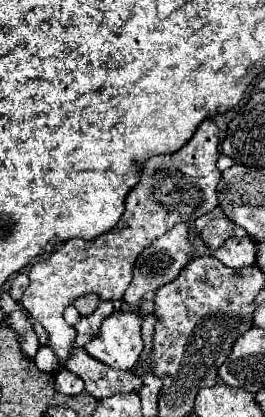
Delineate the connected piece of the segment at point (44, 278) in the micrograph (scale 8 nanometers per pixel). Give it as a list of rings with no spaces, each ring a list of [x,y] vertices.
[[[213,120],[199,124],[193,138],[175,154],[153,156],[147,160],[141,174],[141,182],[127,196],[123,218],[109,232],[95,240],[67,240],[51,256],[41,258],[29,270],[29,288],[25,290],[21,304],[31,316],[49,332],[51,350],[63,362],[71,348],[75,330],[63,320],[63,310],[73,304],[75,298],[99,292],[99,298],[121,300],[133,278],[133,264],[137,256],[155,238],[169,232],[179,222],[193,222],[199,216],[211,212],[217,206],[217,184],[221,172],[217,170],[219,158],[219,128]]]

